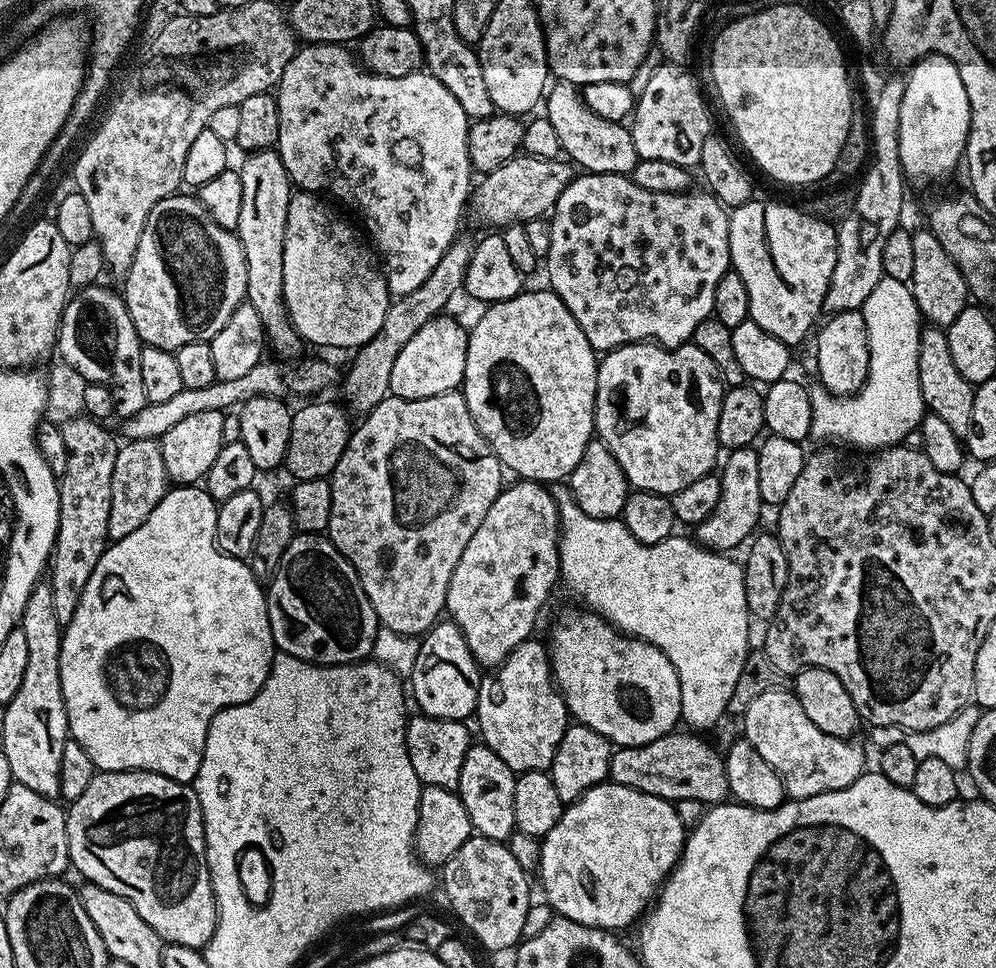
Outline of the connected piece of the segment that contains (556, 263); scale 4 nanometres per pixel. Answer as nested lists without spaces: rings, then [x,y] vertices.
[[[581,173],[573,177],[566,190],[562,192],[556,203],[556,207],[550,213],[550,250],[546,257],[548,263],[548,284],[551,291],[566,302],[566,310],[574,314],[574,322],[582,326],[582,334],[595,348],[597,353],[603,354],[612,351],[613,348],[621,348],[627,344],[643,344],[655,342],[662,348],[679,348],[681,344],[691,341],[698,322],[709,319],[714,310],[714,289],[718,287],[718,278],[730,270],[732,259],[730,258],[730,242],[728,241],[728,217],[729,209],[725,208],[711,192],[701,190],[689,190],[686,192],[641,192],[631,190],[625,192],[626,178],[622,175],[598,173]]]

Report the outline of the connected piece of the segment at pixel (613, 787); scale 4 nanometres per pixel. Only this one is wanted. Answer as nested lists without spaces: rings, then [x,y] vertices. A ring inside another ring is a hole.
[[[611,782],[594,786],[590,790],[586,790],[586,794],[574,801],[573,804],[567,805],[562,818],[558,818],[558,826],[554,826],[554,830],[547,832],[540,840],[538,877],[540,876],[540,884],[544,887],[543,899],[556,916],[565,916],[574,922],[582,922],[582,926],[594,926],[605,930],[620,930],[616,928],[624,928],[627,924],[632,923],[632,925],[635,925],[649,911],[650,905],[655,901],[664,881],[668,879],[669,872],[676,867],[677,860],[684,855],[685,839],[686,829],[682,818],[678,818],[673,801],[664,800],[654,794],[646,794],[642,790],[634,790],[630,786],[622,786]]]

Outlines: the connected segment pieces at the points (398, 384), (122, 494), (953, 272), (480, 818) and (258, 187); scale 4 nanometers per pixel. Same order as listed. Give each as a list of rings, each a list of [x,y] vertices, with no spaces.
[[[448,314],[435,316],[426,322],[426,326],[422,326],[422,330],[418,330],[418,334],[414,334],[406,346],[402,346],[402,354],[394,358],[394,370],[390,370],[391,395],[417,400],[457,391],[464,383],[468,334],[469,329],[451,320]]]
[[[136,439],[125,441],[120,447],[114,462],[111,483],[110,519],[108,536],[111,541],[121,540],[142,526],[150,511],[165,496],[170,481],[162,459],[160,443],[157,439]]]
[[[918,230],[912,232],[914,250],[910,253],[910,287],[914,294],[914,302],[918,306],[921,317],[929,325],[937,328],[947,329],[962,314],[962,310],[969,307],[970,295],[967,283],[958,266],[954,264],[943,250],[942,245],[929,230]]]
[[[476,742],[469,748],[466,754],[466,762],[462,762],[462,778],[460,779],[458,791],[462,798],[462,806],[466,806],[466,814],[470,814],[472,831],[475,835],[506,842],[516,831],[516,823],[514,822],[514,786],[516,785],[516,777],[517,773],[512,772],[510,766],[506,766],[506,762],[502,762],[502,758],[498,758],[498,754],[494,754],[494,750],[490,750],[487,744]]]
[[[279,151],[249,152],[238,164],[242,178],[242,210],[235,234],[246,254],[246,303],[258,310],[264,323],[267,343],[280,356],[296,356],[302,347],[300,335],[290,322],[284,305],[282,286],[282,254],[286,242],[286,218],[294,195],[294,185],[286,166],[280,161]]]

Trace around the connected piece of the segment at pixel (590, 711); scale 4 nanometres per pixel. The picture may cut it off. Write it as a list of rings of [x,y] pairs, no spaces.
[[[579,611],[566,613],[560,624],[553,626],[552,644],[550,640],[552,679],[566,702],[569,717],[575,723],[590,726],[590,730],[598,730],[598,734],[612,741],[613,745],[626,748],[649,744],[667,736],[682,720],[682,690],[676,669],[666,666],[664,655],[658,649],[629,638],[594,612]]]

